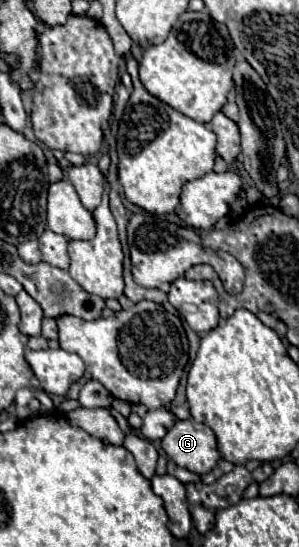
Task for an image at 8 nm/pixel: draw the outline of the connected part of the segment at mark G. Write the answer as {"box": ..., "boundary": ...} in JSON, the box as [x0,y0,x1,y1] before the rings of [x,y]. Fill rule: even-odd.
{"box":[161,420,221,476],"boundary":[[[177,420],[161,440],[167,456],[181,468],[199,476],[211,472],[221,460],[213,430],[195,420]]]}

